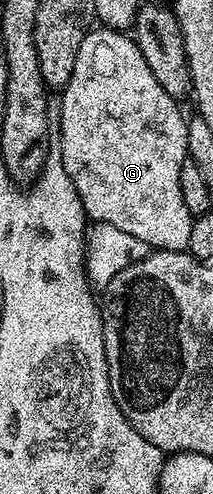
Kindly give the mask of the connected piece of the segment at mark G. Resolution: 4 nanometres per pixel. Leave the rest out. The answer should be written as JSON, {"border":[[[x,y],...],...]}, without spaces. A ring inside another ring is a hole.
{"border":[[[105,26],[95,27],[87,32],[84,42],[80,42],[80,50],[76,50],[76,66],[72,66],[72,74],[68,78],[65,88],[61,89],[62,113],[56,116],[56,132],[62,135],[62,145],[60,151],[62,154],[62,165],[72,178],[72,186],[80,194],[80,202],[84,206],[87,217],[94,224],[107,224],[116,226],[116,230],[124,230],[124,234],[132,234],[132,238],[140,238],[140,242],[146,244],[147,249],[157,250],[159,252],[184,252],[190,247],[192,238],[192,226],[194,217],[190,215],[188,206],[184,206],[184,194],[180,190],[180,166],[188,158],[188,130],[186,129],[188,120],[180,109],[179,101],[173,100],[156,82],[152,75],[152,70],[148,70],[148,62],[144,62],[144,54],[135,46],[133,39],[126,32],[116,32],[113,28]]]}

